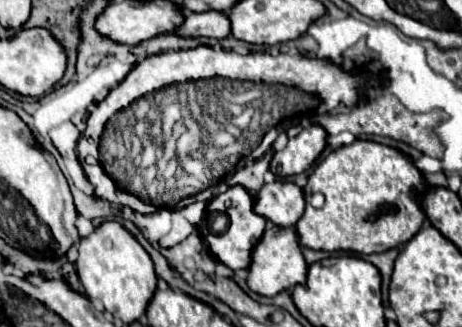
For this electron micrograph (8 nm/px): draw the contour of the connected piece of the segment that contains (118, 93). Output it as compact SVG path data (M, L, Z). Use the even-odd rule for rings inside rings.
M199 45L199 47L187 49L187 51L169 51L169 53L149 55L149 57L145 57L143 61L139 61L139 63L129 71L129 75L127 75L115 89L111 89L111 93L97 105L97 109L95 109L95 111L89 115L89 119L87 119L87 127L85 127L83 135L81 135L81 139L77 141L77 151L79 151L81 167L83 167L83 171L85 171L87 181L93 185L97 197L107 199L111 205L117 205L117 207L131 207L131 209L139 211L139 207L137 207L137 203L135 203L135 197L133 197L133 195L115 189L113 183L103 183L103 181L111 181L111 179L101 171L101 167L99 167L99 165L87 165L87 163L85 163L85 157L87 157L87 155L91 155L91 157L95 157L95 159L99 157L99 151L97 151L97 147L99 147L99 137L101 137L101 133L103 133L103 129L105 129L107 119L109 119L111 115L115 115L119 109L127 107L131 101L135 101L135 99L139 99L139 97L151 93L151 91L157 91L157 89L167 87L167 85L171 85L171 83L197 81L197 79L209 79L209 77L227 77L227 79L255 81L255 83L281 83L281 85L289 85L289 87L303 89L303 91L315 95L317 99L321 99L321 105L316 109L316 113L319 115L330 112L331 109L335 109L335 107L339 107L339 105L347 105L347 107L355 105L355 101L359 101L359 89L365 89L365 87L367 87L367 79L369 79L369 75L353 75L351 71L341 71L339 67L331 65L331 63L325 61L325 59L303 57L303 55L299 55L299 53L277 53L277 55L267 55L267 53L257 55L257 53L249 53L249 55L245 57L245 55L239 55L239 53L231 53L231 51L223 51L223 49L221 49L221 51L213 51L211 47Z

